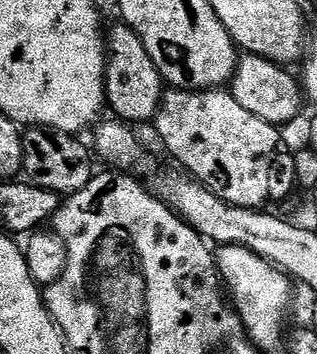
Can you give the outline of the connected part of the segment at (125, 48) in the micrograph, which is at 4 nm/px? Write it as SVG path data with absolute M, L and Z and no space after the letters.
M117 25L108 31L108 54L106 57L106 102L109 110L119 120L127 124L149 124L158 114L158 106L162 104L164 80L156 69L152 57L148 57L148 49L144 49L144 41L140 41L131 27Z

